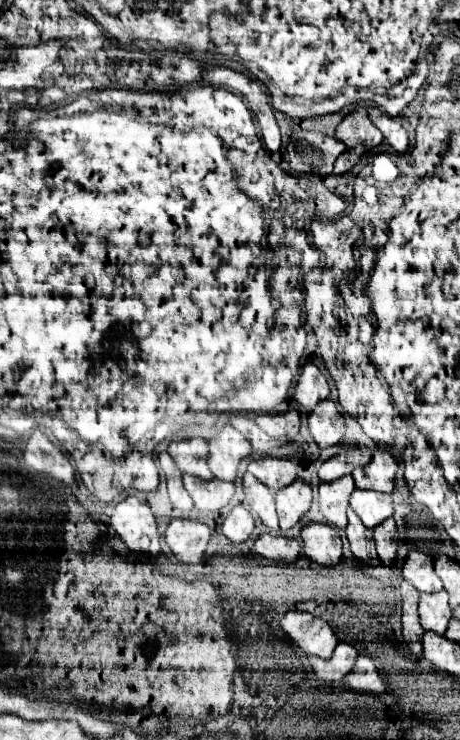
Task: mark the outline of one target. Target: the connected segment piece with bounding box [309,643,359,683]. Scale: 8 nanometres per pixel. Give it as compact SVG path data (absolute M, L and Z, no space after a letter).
M339 643L333 651L333 657L329 661L319 657L309 657L311 667L315 675L327 683L341 683L351 673L351 667L355 665L359 651L351 643Z

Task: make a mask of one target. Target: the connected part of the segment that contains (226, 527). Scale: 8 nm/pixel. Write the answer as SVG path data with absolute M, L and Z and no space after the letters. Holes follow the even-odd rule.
M233 507L233 511L227 515L227 519L223 521L223 533L231 539L231 541L245 541L245 539L249 539L249 535L253 533L253 527L255 527L255 523L253 523L255 519L243 509L243 507ZM239 533L247 533L247 537L245 539L239 539L237 535Z

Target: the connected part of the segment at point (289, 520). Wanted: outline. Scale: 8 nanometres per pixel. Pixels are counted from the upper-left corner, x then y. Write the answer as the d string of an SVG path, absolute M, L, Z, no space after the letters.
M295 479L295 483L289 483L287 487L277 491L275 503L277 503L281 529L291 529L307 515L311 503L311 489L303 489L303 487L305 487L303 481Z

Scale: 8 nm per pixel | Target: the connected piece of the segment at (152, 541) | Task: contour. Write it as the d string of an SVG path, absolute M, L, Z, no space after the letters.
M127 497L115 505L111 515L111 527L119 533L131 551L157 553L159 531L155 515L137 497Z

